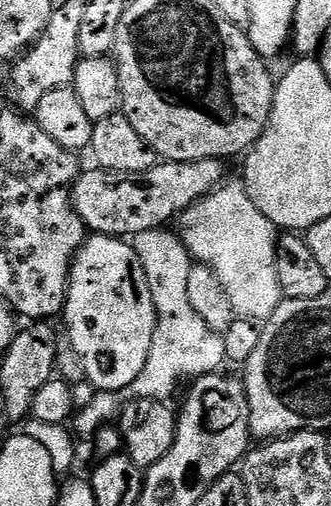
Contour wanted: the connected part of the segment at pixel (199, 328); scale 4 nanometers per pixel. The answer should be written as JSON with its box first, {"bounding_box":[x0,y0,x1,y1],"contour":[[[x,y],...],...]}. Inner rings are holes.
{"bounding_box":[72,228,226,439],"contour":[[[170,228],[149,230],[137,234],[132,245],[144,268],[156,310],[152,352],[148,352],[148,364],[144,364],[144,372],[140,372],[140,376],[136,376],[136,380],[128,384],[128,388],[95,393],[95,398],[83,410],[81,407],[75,413],[72,430],[79,439],[93,439],[103,426],[113,423],[132,400],[151,398],[170,402],[182,381],[185,383],[187,380],[203,378],[205,374],[217,374],[226,362],[222,335],[210,330],[208,324],[200,320],[196,308],[192,308],[192,300],[188,300],[188,272],[192,265],[192,255],[181,237]]]}

